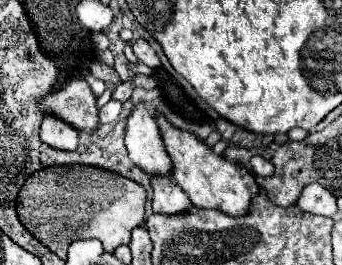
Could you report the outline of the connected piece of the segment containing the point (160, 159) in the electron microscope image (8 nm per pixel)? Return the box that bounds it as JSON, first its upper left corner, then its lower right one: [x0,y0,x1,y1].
[125,103,171,175]

